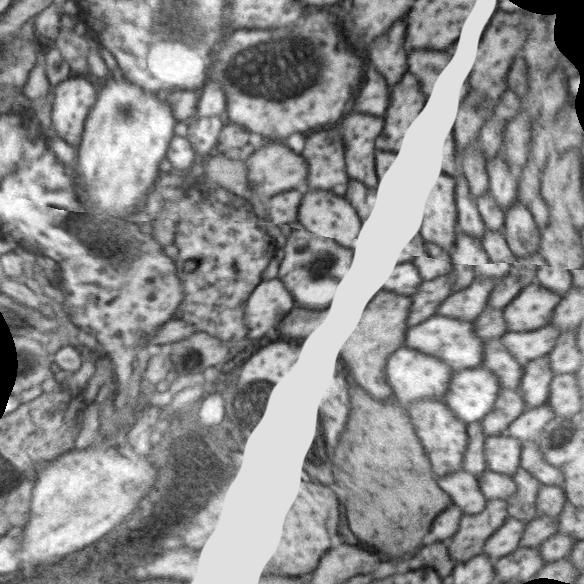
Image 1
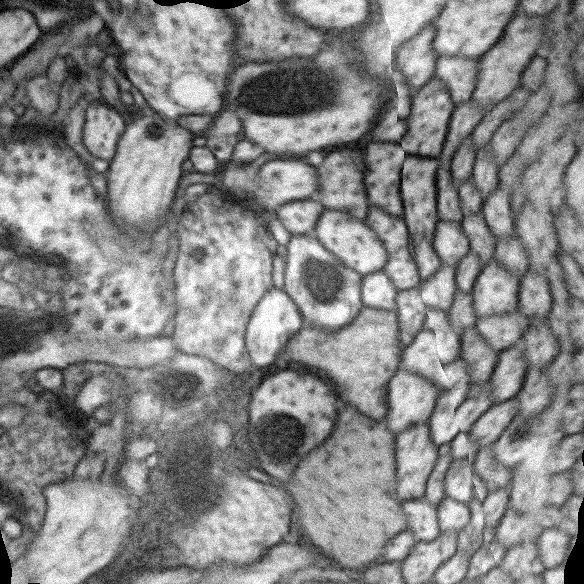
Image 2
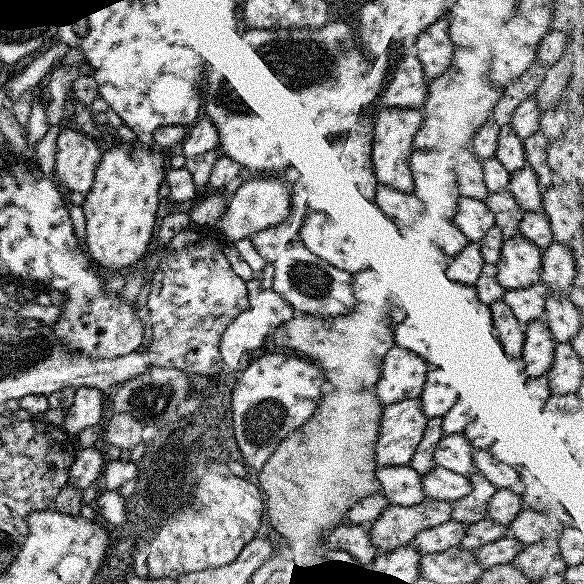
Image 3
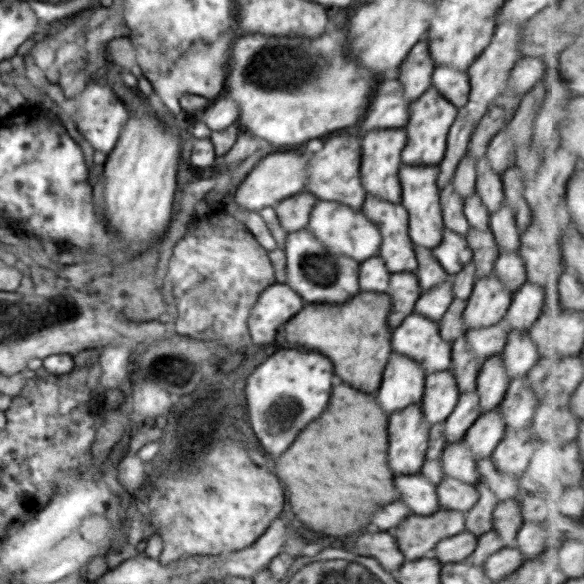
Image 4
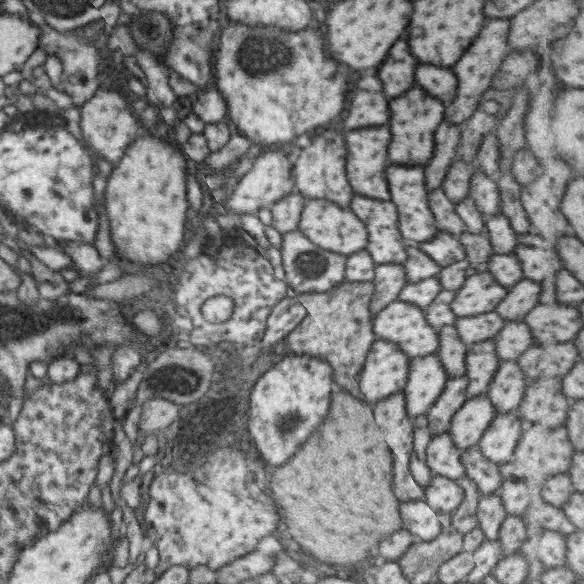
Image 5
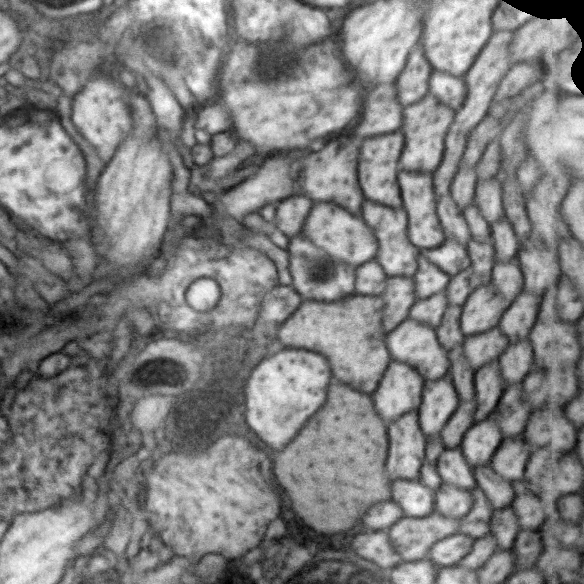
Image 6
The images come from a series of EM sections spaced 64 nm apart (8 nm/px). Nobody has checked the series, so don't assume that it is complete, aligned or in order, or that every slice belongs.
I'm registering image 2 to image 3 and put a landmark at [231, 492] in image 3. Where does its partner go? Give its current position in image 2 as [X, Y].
[251, 493]

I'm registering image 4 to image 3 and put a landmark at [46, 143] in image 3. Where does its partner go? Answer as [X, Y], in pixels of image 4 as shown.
[74, 100]

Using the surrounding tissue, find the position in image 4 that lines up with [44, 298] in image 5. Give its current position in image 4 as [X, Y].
[41, 298]

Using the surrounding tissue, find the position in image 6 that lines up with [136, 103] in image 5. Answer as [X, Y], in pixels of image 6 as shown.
[127, 95]

